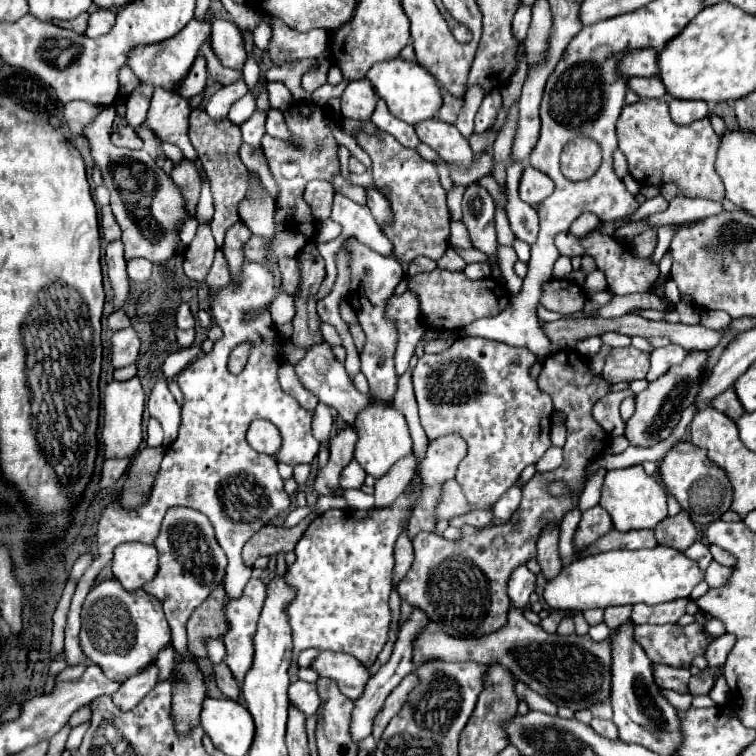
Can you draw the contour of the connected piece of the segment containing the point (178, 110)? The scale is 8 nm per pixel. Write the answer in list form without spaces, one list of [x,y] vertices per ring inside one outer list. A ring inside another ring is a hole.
[[[155,89],[149,107],[147,127],[151,127],[163,141],[177,145],[187,159],[197,161],[197,151],[193,149],[188,137],[187,119],[189,107],[185,97],[165,89]]]

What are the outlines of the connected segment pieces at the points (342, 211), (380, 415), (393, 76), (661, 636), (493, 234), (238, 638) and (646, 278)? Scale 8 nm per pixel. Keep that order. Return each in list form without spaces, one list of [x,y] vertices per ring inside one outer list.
[[[335,193],[331,210],[331,219],[343,225],[343,237],[355,237],[359,243],[367,245],[379,255],[391,257],[393,247],[389,239],[379,231],[379,225],[371,217],[367,207],[361,207],[340,193]]]
[[[371,399],[371,401],[373,401],[371,407],[361,411],[357,415],[357,421],[355,421],[355,431],[359,435],[357,447],[355,447],[355,459],[359,461],[359,465],[363,467],[365,473],[379,479],[379,477],[387,475],[389,469],[401,457],[407,457],[409,453],[413,453],[413,441],[411,441],[405,417],[393,405],[379,403],[375,399]]]
[[[395,57],[393,61],[381,61],[381,63],[373,65],[373,69],[369,69],[369,73],[365,77],[373,83],[375,91],[387,103],[389,111],[397,119],[401,119],[409,125],[415,125],[423,119],[435,117],[443,103],[435,77],[427,69],[417,65],[417,61],[405,61],[401,57]]]
[[[635,625],[635,641],[643,647],[653,663],[689,669],[697,655],[705,655],[715,637],[707,635],[703,625]]]
[[[471,183],[463,195],[463,223],[469,237],[477,249],[487,253],[491,263],[495,263],[497,231],[495,231],[495,203],[487,189]]]
[[[251,579],[239,599],[229,601],[227,619],[231,623],[229,633],[223,637],[227,647],[225,663],[237,681],[245,679],[249,665],[253,663],[253,633],[257,631],[257,617],[265,603],[267,585],[259,579]]]
[[[561,232],[555,239],[555,245],[560,255],[574,257],[591,255],[597,263],[597,269],[605,273],[609,289],[623,289],[625,293],[647,293],[653,289],[653,285],[659,281],[659,265],[653,261],[653,257],[637,257],[627,243],[617,241],[611,235],[591,235],[585,239],[573,237],[569,232]]]

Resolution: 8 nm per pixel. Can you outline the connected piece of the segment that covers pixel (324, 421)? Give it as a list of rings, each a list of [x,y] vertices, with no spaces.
[[[318,403],[314,411],[311,427],[312,433],[317,441],[327,447],[333,427],[333,418],[330,408],[324,403]]]

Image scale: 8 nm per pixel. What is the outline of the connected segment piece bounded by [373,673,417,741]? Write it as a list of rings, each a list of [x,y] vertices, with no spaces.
[[[409,673],[409,677],[405,677],[405,681],[401,681],[401,685],[397,685],[397,689],[393,689],[393,693],[389,693],[389,697],[385,699],[385,705],[381,707],[381,713],[377,713],[377,721],[373,723],[373,737],[375,741],[379,741],[383,729],[387,727],[387,723],[399,713],[399,709],[405,703],[407,693],[417,685],[417,677],[413,673]]]

